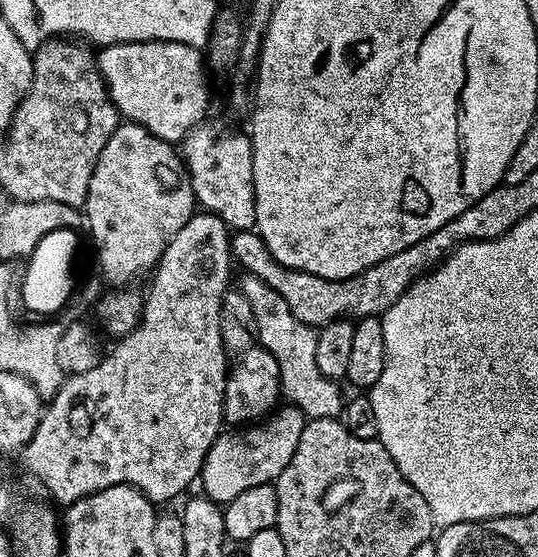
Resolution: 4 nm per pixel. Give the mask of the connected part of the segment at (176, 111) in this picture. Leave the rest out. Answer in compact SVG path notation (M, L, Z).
M167 40L108 44L97 53L96 63L119 117L125 118L131 124L144 126L152 134L156 134L156 138L177 145L190 130L207 119L206 111L210 108L210 88L206 85L208 68L204 63L203 53L191 44Z

